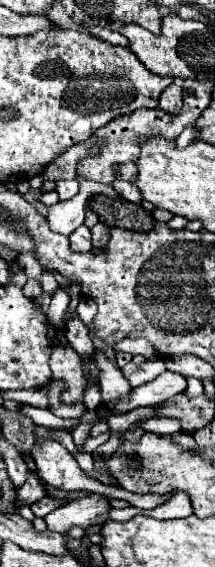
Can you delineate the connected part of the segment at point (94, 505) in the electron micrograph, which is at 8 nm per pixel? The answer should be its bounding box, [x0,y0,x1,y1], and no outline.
[45,495,109,533]

